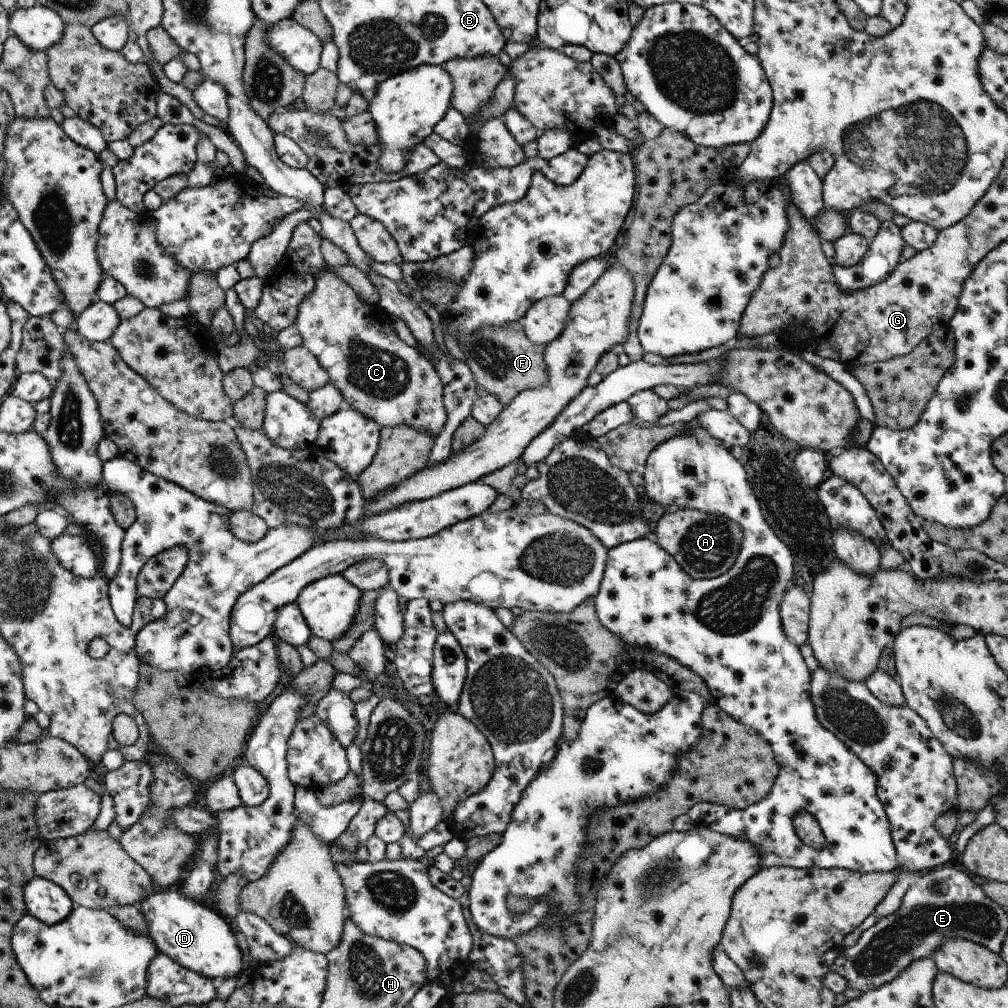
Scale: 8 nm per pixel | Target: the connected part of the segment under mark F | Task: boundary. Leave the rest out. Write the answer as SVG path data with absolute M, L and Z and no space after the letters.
M520 321L506 325L486 325L458 340L464 360L474 372L486 393L493 394L503 406L508 406L525 390L544 387L549 380L546 346L537 345L527 337Z

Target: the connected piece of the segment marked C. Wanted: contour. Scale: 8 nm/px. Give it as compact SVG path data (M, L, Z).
M325 266L322 271L316 274L314 290L299 304L299 313L294 325L296 325L300 334L303 335L303 345L308 347L308 350L311 350L312 354L316 355L316 358L319 358L319 362L327 369L331 377L330 382L334 383L339 388L345 400L344 406L354 407L362 414L367 415L368 418L378 423L380 429L384 427L408 425L427 432L429 435L436 438L438 434L442 433L444 428L446 428L448 410L444 404L443 381L437 370L434 370L435 366L432 366L416 348L410 348L408 344L404 344L404 342L396 336L396 332L394 332L394 328L392 328L392 322L390 322L390 316L384 312L384 309L382 309L379 304L371 305L365 303L363 299L358 298L352 286L336 275L330 267Z

